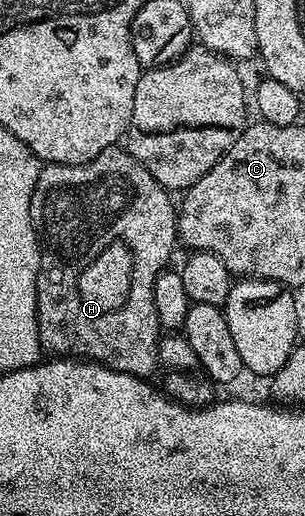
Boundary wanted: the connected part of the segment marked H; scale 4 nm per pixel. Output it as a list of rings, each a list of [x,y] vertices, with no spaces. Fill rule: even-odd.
[[[117,145],[108,147],[100,156],[88,160],[84,164],[56,166],[46,164],[39,169],[38,179],[30,201],[30,215],[34,221],[34,231],[38,233],[38,245],[41,249],[40,272],[36,284],[36,300],[38,301],[38,339],[43,351],[54,358],[73,358],[96,362],[99,366],[107,366],[116,372],[131,374],[137,378],[149,379],[158,365],[158,340],[160,327],[156,316],[156,300],[152,300],[152,288],[156,284],[156,276],[167,269],[170,253],[178,242],[178,220],[175,203],[170,203],[171,195],[162,189],[162,185],[144,169],[124,148]]]

